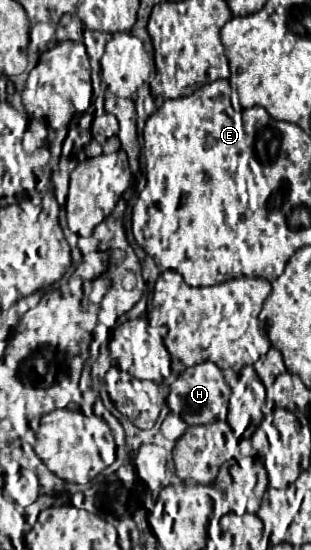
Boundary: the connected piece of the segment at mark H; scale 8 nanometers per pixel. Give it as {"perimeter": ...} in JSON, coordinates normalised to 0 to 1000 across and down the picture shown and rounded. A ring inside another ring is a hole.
{"perimeter":[[[646,658],[633,665],[595,669],[595,676],[550,698],[550,716],[537,724],[537,735],[550,742],[556,753],[582,756],[608,775],[621,771],[672,771],[685,764],[698,764],[711,742],[730,742],[730,716],[743,709],[723,702],[717,691],[717,676],[685,662],[685,658]],[[717,705],[723,705],[723,720],[717,720]]]}

